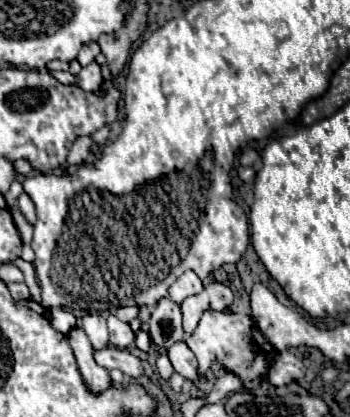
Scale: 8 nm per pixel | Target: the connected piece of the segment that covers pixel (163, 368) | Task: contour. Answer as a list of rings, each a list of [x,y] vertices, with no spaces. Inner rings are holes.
[[[161,354],[159,358],[157,358],[157,370],[159,370],[159,374],[161,374],[161,378],[165,378],[165,380],[169,380],[171,376],[173,376],[173,366],[171,366],[171,360],[167,358],[167,354]]]

